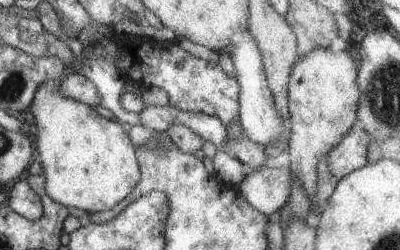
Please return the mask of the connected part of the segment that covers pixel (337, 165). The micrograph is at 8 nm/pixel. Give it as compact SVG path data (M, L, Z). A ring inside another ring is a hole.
M355 127L328 153L328 168L331 175L339 181L355 170L370 164L369 146L375 141L373 135Z

